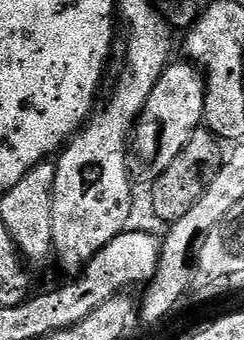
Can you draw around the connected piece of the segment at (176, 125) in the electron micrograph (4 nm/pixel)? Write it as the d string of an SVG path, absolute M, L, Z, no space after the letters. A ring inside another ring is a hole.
M171 63L163 70L132 129L133 167L149 178L160 175L204 124L206 77L193 63L181 63Z

